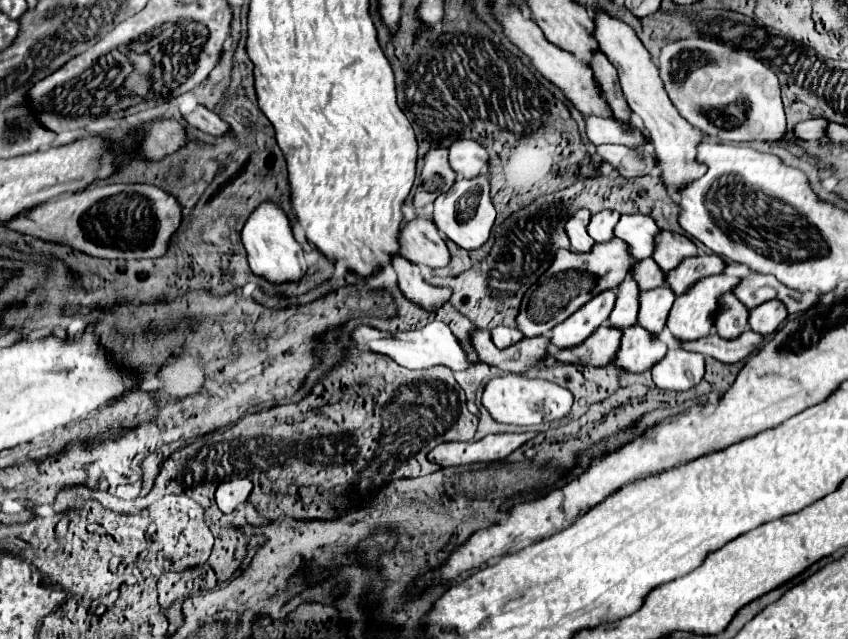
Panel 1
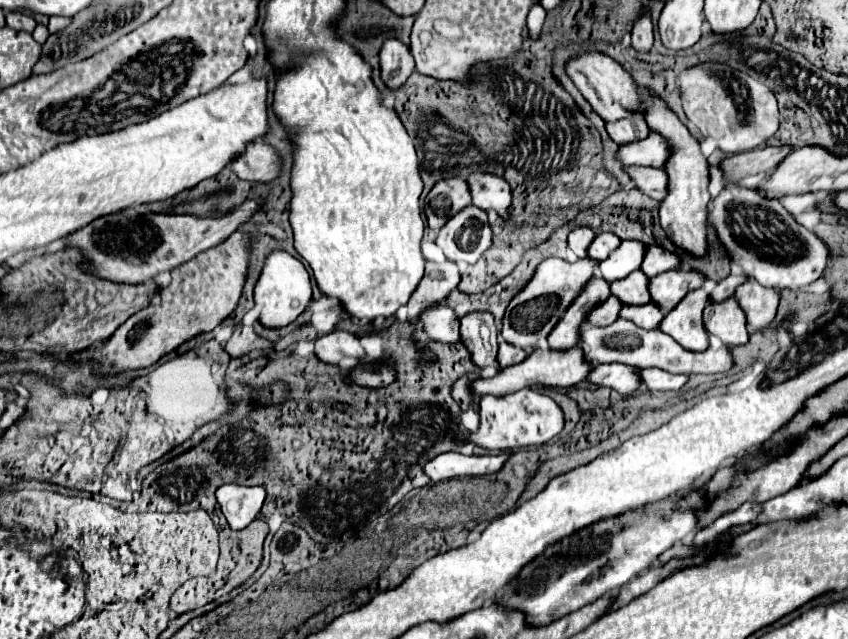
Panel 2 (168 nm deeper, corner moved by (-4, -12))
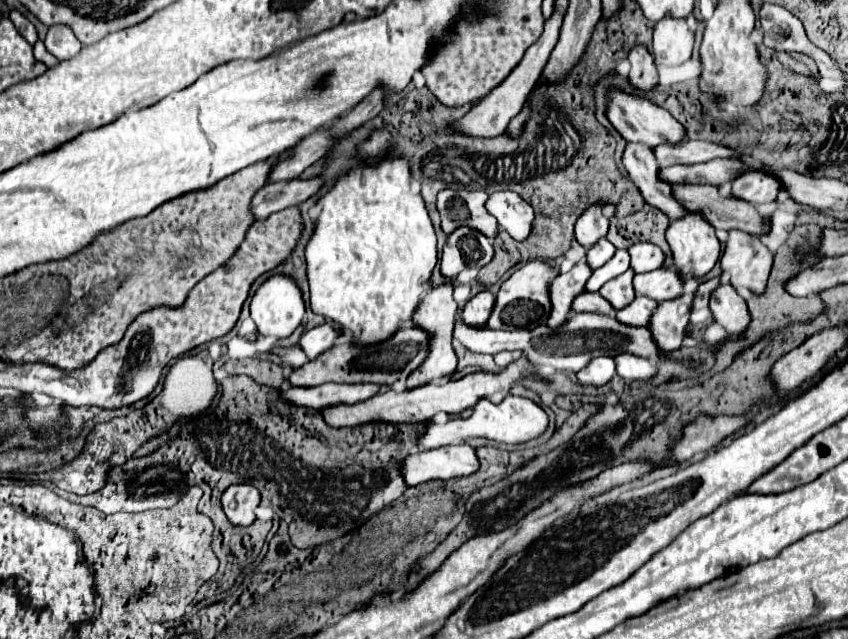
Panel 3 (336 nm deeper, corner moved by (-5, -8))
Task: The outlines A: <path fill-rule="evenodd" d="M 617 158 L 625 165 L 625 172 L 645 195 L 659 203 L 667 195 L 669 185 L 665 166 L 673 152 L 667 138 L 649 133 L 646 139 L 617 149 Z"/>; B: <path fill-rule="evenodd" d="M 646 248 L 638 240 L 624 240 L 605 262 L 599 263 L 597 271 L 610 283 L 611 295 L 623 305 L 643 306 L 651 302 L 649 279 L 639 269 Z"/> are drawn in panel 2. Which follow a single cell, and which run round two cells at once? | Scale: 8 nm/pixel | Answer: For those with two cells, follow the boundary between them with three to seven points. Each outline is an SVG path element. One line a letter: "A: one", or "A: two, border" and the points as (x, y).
A: two, border (625, 166), (646, 165), (664, 169)
B: two, border (638, 269), (624, 277), (610, 283)

